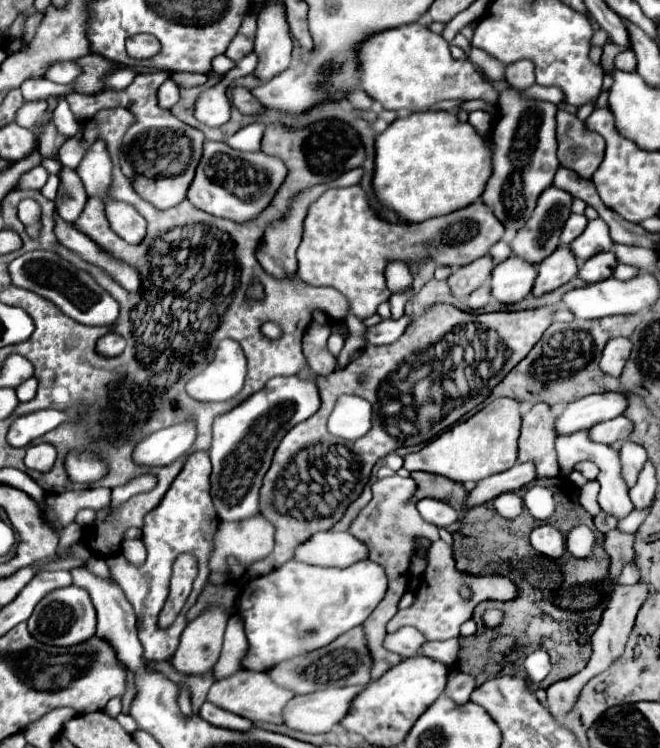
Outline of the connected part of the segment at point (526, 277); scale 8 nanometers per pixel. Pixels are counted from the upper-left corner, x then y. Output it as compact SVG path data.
M511 255L495 265L491 275L491 293L501 303L517 303L531 293L537 277L537 267L529 261Z

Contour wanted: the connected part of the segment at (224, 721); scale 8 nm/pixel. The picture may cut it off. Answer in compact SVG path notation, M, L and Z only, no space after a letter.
M205 701L199 709L199 717L203 717L207 723L211 723L213 727L221 727L221 729L233 729L233 731L249 731L253 727L251 721L247 721L245 717L233 715L229 711L219 709L217 705Z

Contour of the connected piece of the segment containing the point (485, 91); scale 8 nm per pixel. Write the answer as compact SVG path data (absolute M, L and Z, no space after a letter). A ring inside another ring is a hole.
M421 23L375 33L375 37L367 37L367 41L363 41L363 49L359 49L359 53L359 65L363 65L359 87L385 109L427 111L429 103L439 103L443 99L485 99L495 103L499 97L493 85L471 61L455 61L449 53L449 43L445 43L441 35L427 31ZM447 77L453 77L455 85L449 87L445 83Z

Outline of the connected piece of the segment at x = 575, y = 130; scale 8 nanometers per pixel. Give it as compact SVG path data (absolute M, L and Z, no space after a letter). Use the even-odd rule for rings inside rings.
M559 109L557 111L557 157L561 167L569 167L589 179L603 161L605 139L589 131L585 121Z

